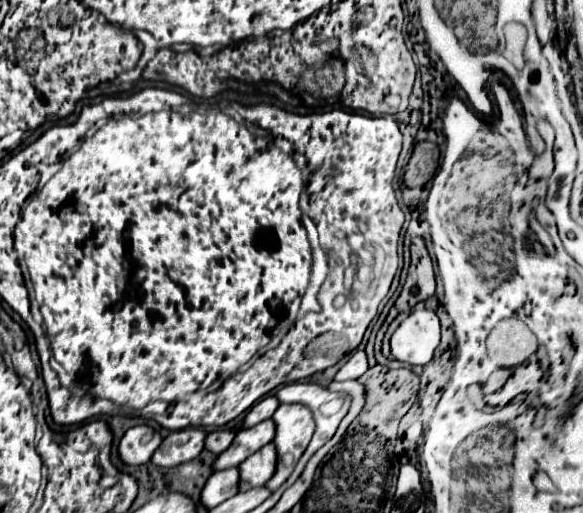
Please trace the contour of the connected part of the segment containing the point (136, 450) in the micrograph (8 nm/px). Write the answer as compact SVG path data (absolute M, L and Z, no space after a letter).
M137 425L123 435L117 451L119 459L125 465L143 465L151 459L153 451L159 445L161 445L161 435L157 431L153 431L149 425Z

